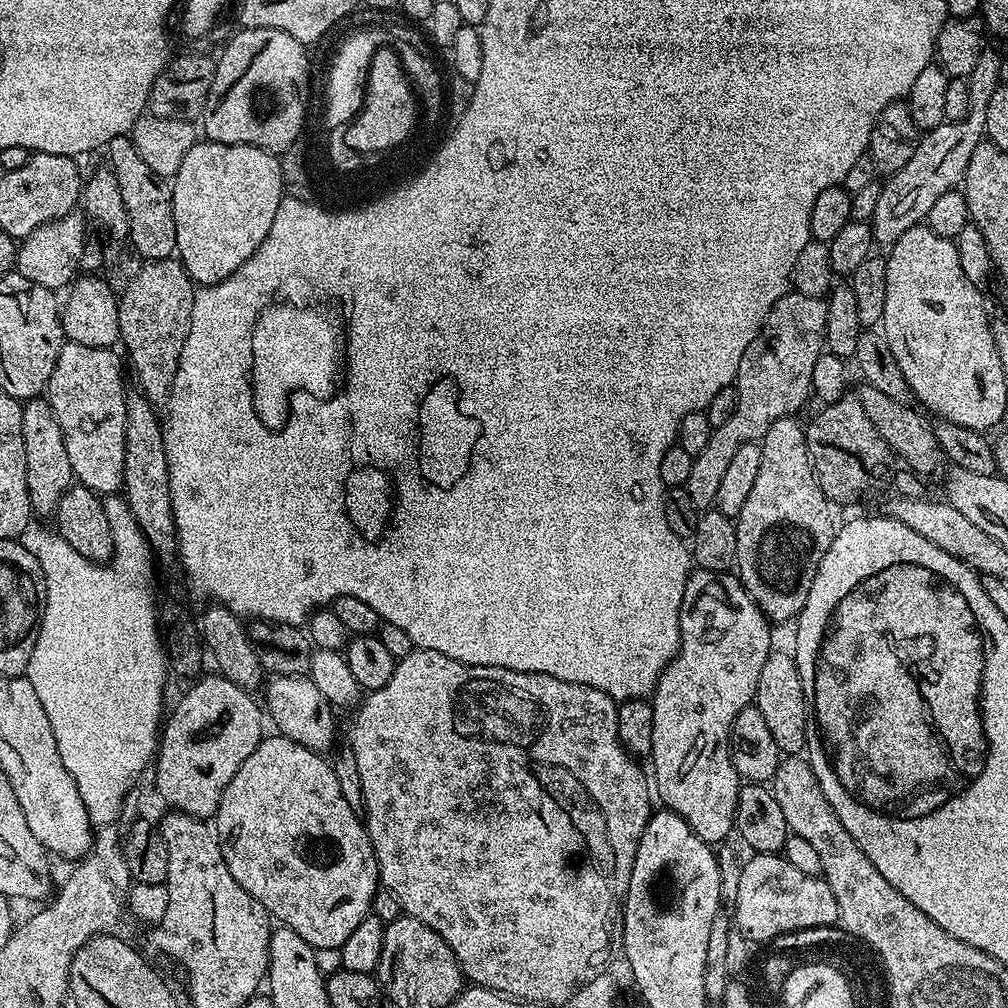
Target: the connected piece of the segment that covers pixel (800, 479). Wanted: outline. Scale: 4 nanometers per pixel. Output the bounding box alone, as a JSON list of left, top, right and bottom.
[735,415,834,621]

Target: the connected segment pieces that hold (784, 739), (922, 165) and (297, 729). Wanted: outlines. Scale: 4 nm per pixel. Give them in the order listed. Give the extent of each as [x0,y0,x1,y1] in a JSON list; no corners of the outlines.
[[755,649,808,755],[870,88,990,246],[263,674,337,753]]

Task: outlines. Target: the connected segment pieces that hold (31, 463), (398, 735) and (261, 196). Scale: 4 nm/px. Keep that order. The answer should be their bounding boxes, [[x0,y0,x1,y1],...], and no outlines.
[[22,398,74,517],[350,647,654,1006],[171,143,286,286]]

